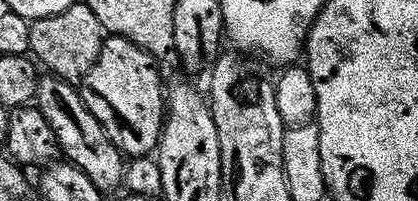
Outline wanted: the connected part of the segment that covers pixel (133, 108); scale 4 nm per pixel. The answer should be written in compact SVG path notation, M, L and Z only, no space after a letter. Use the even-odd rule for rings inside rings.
M108 37L100 58L83 84L99 97L92 114L124 157L146 159L157 152L169 106L163 90L164 79L148 53L128 39Z

